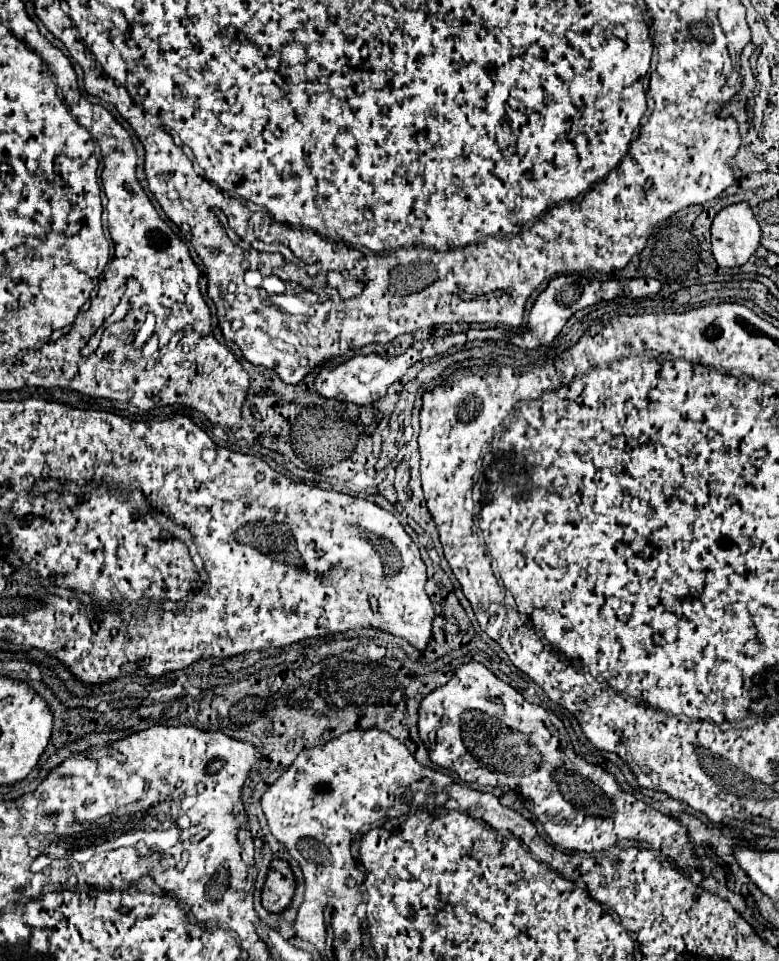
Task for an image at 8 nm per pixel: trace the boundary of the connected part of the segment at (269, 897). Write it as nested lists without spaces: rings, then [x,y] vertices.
[[[272,860],[268,876],[262,886],[262,906],[268,912],[282,912],[294,896],[294,876],[286,860]]]

